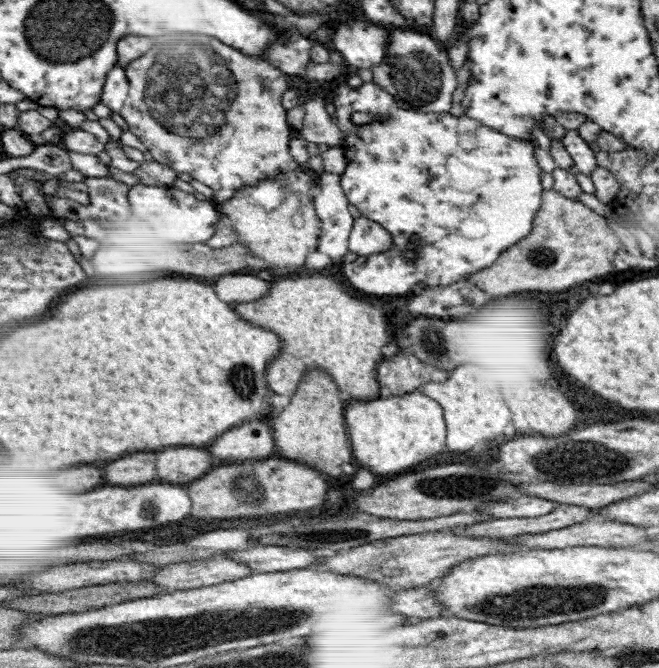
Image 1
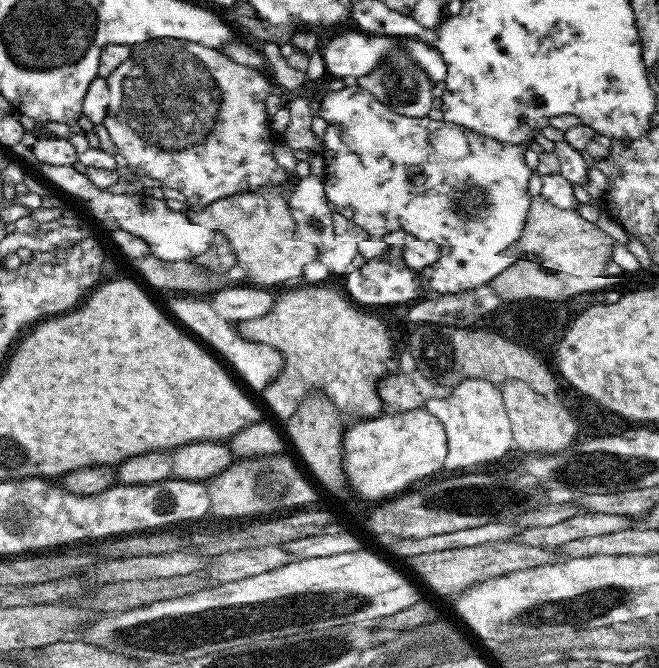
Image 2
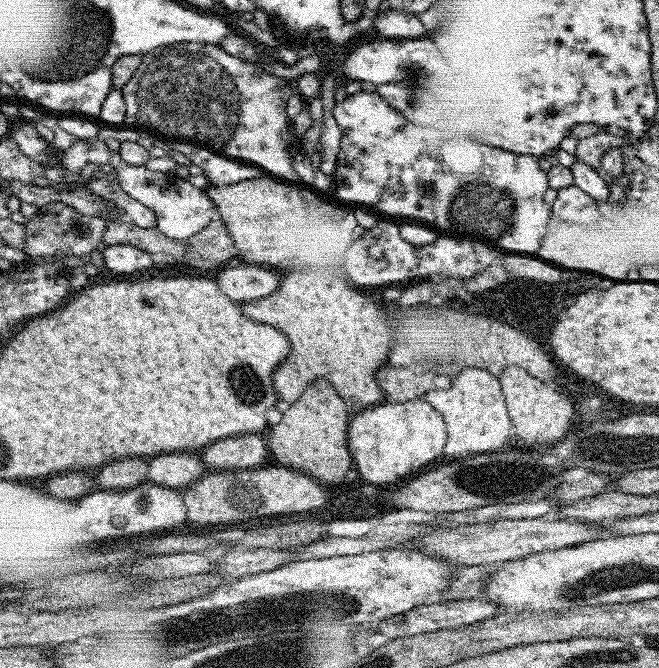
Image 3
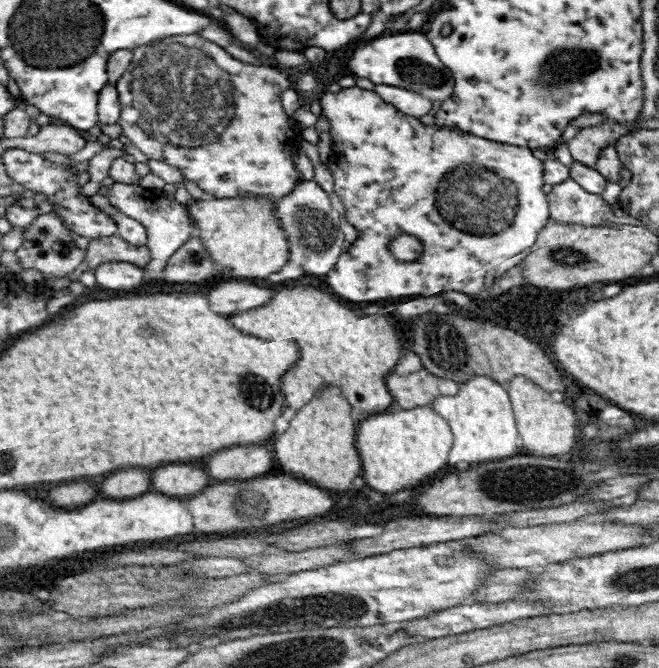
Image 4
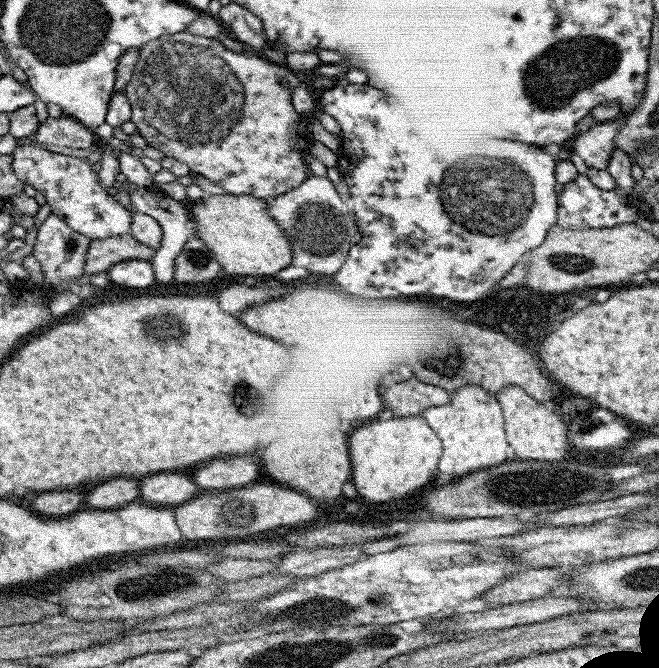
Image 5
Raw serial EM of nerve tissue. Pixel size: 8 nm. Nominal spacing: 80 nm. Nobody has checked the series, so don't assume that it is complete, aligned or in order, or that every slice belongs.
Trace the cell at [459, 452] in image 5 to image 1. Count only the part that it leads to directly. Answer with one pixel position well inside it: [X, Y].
[474, 412]

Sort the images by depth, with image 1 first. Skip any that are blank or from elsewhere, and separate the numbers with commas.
1, 2, 3, 4, 5

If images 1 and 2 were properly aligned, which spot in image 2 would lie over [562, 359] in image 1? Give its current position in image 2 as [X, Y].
[566, 368]

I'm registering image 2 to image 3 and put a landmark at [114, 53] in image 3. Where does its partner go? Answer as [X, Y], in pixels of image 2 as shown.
[99, 46]

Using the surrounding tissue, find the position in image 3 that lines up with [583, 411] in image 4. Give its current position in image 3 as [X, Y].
[577, 404]

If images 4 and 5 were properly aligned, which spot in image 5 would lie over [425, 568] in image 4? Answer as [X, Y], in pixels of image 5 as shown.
[416, 571]

